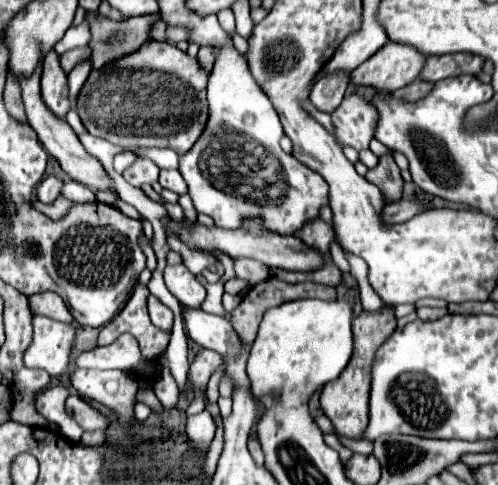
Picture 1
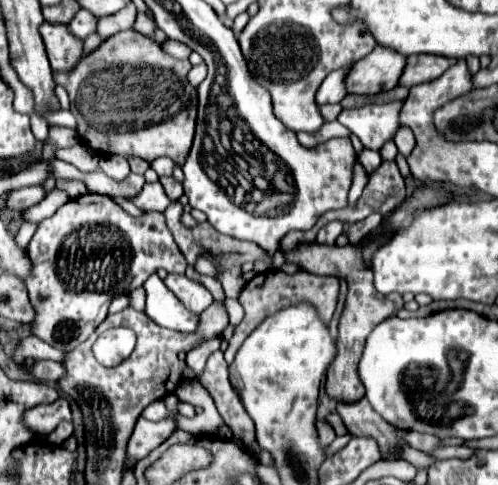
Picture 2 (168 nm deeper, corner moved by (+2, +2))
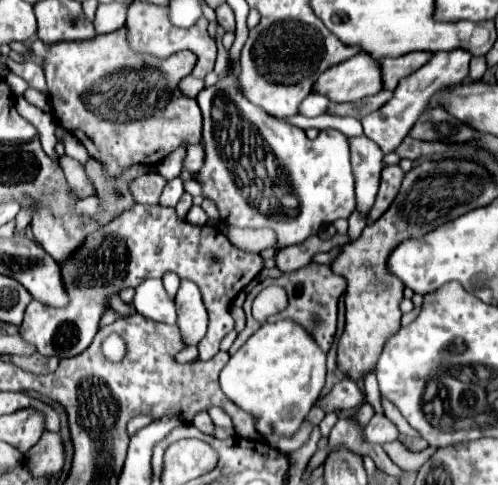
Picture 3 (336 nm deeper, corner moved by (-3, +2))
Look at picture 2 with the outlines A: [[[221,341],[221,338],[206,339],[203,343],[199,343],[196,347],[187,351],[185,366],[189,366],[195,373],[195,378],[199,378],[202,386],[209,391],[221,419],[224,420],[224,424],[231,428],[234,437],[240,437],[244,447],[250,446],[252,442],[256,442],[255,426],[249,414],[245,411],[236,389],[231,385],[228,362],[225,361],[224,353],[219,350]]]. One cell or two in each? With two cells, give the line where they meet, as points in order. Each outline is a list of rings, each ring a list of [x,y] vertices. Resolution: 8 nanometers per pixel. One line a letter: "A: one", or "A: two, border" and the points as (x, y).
A: two, border (219, 350), (213, 351), (209, 355), (199, 378)

